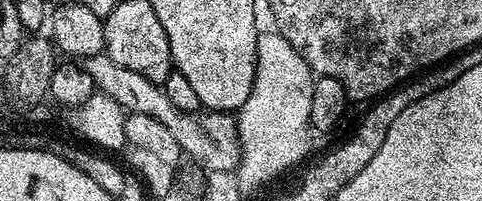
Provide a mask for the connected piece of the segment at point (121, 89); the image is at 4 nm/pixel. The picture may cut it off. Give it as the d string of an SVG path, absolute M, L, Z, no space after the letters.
M101 52L94 56L85 56L81 59L82 70L92 76L95 89L102 94L111 96L122 108L129 113L151 115L152 118L164 124L174 135L183 153L196 160L201 169L209 171L212 166L222 166L226 172L237 169L241 159L241 147L238 144L237 121L233 115L226 112L216 112L211 115L212 134L201 128L197 115L180 113L168 100L165 89L131 69L116 64L114 60Z

